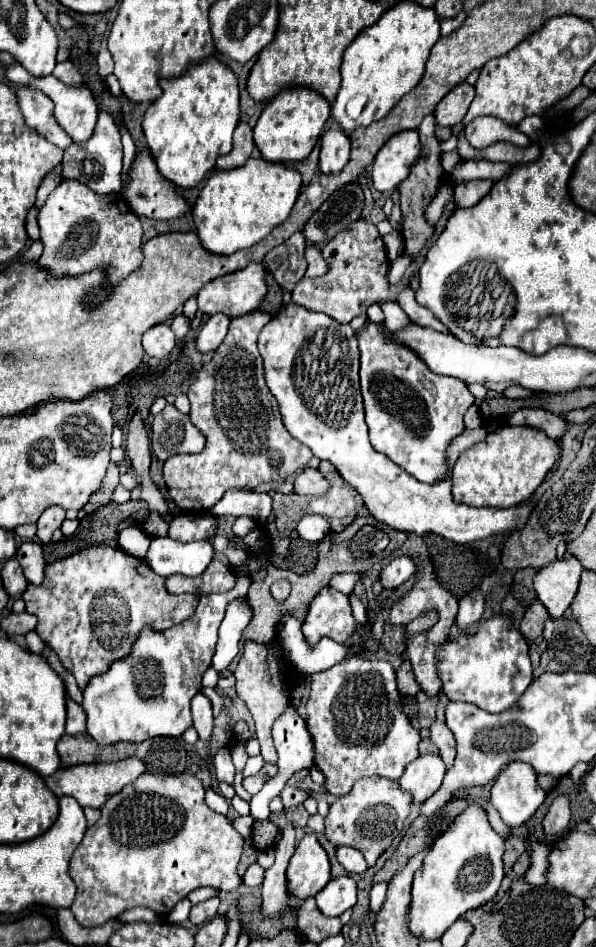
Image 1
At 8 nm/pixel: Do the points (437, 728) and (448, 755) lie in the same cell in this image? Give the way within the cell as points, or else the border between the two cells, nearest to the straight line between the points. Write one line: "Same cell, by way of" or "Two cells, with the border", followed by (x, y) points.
Same cell, by way of (440, 742)

